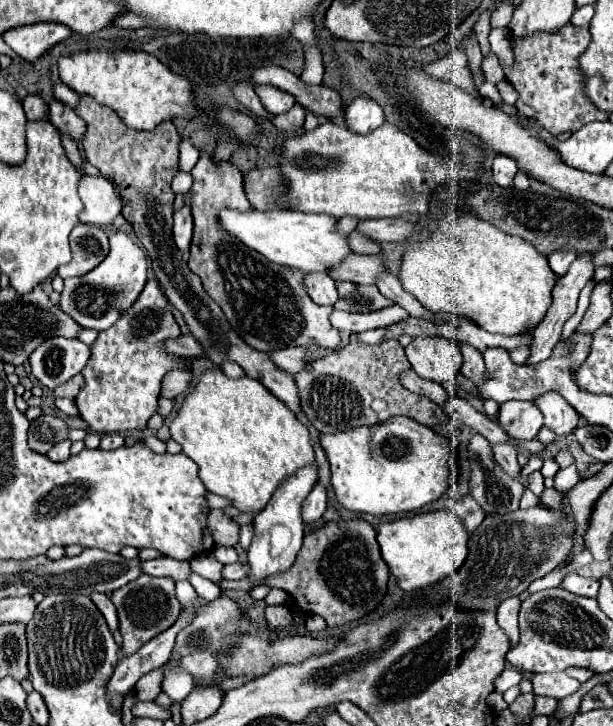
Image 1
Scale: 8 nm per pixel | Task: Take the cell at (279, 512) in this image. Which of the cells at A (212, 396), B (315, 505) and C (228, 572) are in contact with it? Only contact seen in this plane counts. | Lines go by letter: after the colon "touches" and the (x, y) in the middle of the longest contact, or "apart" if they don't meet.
A: touches (281, 483)
B: touches (303, 501)
C: touches (248, 570)

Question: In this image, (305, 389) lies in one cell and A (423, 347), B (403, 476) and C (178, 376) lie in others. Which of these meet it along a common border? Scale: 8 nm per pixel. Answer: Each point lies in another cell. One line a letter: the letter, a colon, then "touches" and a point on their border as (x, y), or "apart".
A: touches (407, 358)
B: touches (379, 423)
C: apart

